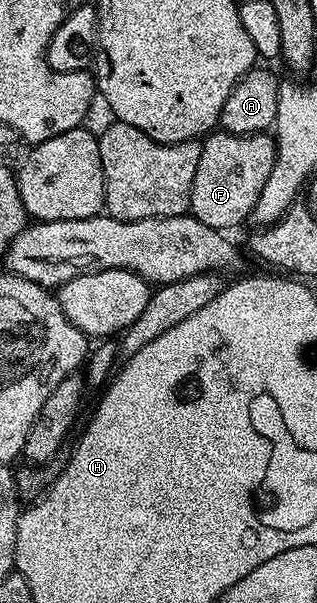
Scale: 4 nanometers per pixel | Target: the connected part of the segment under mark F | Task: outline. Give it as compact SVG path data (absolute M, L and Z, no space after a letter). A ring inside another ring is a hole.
M212 131L202 138L201 141L201 160L197 162L197 175L193 175L193 191L191 192L190 216L196 217L205 227L213 227L220 231L231 231L234 225L239 225L242 221L246 222L253 211L253 203L257 203L261 190L265 187L265 182L269 180L269 171L273 171L275 162L275 139L270 132L266 133L225 133L222 131Z

